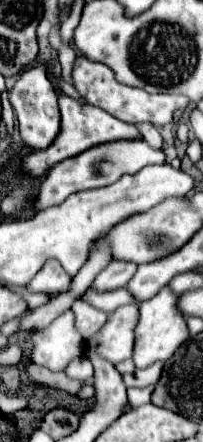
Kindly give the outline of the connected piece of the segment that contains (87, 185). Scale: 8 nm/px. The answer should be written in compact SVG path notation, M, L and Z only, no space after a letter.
M123 139L123 141L111 141L111 143L95 145L89 151L83 151L75 157L69 157L67 161L61 161L59 165L51 167L45 181L41 183L41 193L39 193L35 207L39 211L39 209L47 209L51 205L59 205L71 193L111 185L119 177L123 177L125 173L137 173L139 169L143 169L147 165L157 165L157 163L165 163L163 151L151 149L143 139Z

